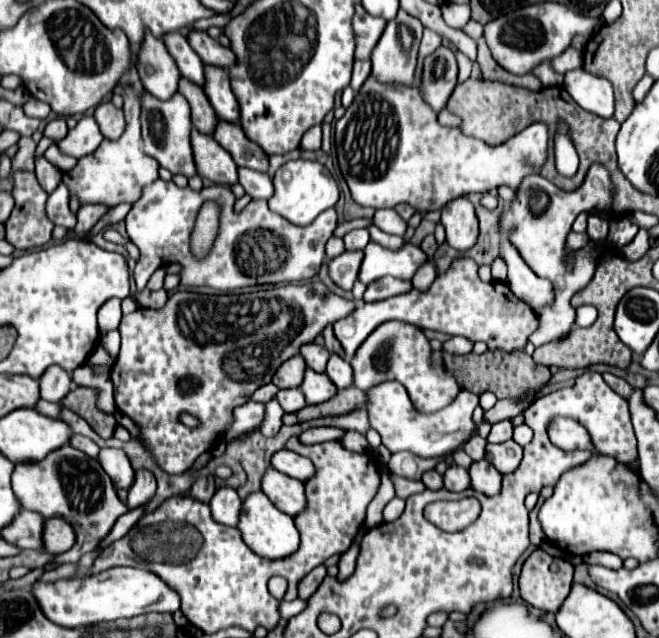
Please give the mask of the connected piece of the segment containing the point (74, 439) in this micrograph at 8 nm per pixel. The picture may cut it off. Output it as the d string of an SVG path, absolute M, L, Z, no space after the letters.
M73 434L73 436L71 436L71 440L69 440L69 444L71 444L73 448L79 448L81 452L85 452L85 454L87 454L87 456L91 456L91 458L97 458L99 446L97 446L93 440L89 440L87 436Z

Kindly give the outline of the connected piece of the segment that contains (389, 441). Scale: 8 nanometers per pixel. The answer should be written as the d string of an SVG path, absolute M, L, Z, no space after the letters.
M395 380L377 384L375 388L367 390L369 424L381 434L383 444L389 448L389 452L407 450L421 458L441 458L459 450L477 430L477 424L473 422L473 410L477 404L479 404L477 394L471 394L469 390L461 390L449 406L425 414L415 410L405 386Z

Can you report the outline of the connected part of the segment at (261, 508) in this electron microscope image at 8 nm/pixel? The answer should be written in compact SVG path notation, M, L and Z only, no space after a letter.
M251 492L243 504L241 504L241 514L239 514L239 524L237 530L241 532L241 538L245 544L259 556L263 558L281 558L289 556L289 552L297 550L299 544L299 532L293 524L291 516L285 516L279 508L271 504L271 500L263 492Z

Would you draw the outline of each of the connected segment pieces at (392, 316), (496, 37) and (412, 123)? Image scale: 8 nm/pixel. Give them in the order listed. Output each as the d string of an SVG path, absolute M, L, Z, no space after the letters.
M455 258L447 272L441 272L429 290L409 290L405 294L393 296L389 300L365 302L357 306L349 316L337 320L333 324L335 336L343 344L347 352L347 360L353 358L355 350L361 342L383 322L389 320L405 320L417 328L429 328L437 332L445 332L449 336L463 336L471 342L485 342L489 350L523 350L527 338L537 330L539 318L529 308L529 304L521 302L505 282L483 282L477 276L477 264L471 258Z
M537 2L531 6L523 6L515 12L503 14L493 22L485 24L483 36L491 50L491 56L497 60L499 66L503 66L511 74L527 74L541 62L563 54L575 34L593 36L599 28L599 18L587 18L559 2Z
M373 76L365 80L363 88L355 96L341 120L335 124L335 148L339 168L351 196L361 206L371 208L393 208L395 204L411 204L421 214L429 210L441 210L445 202L467 196L471 192L487 192L501 184L513 190L529 174L537 174L547 158L547 126L537 122L499 146L489 146L483 140L465 136L459 128L445 128L437 122L437 112L421 98L415 88L397 88L393 84L377 84Z

